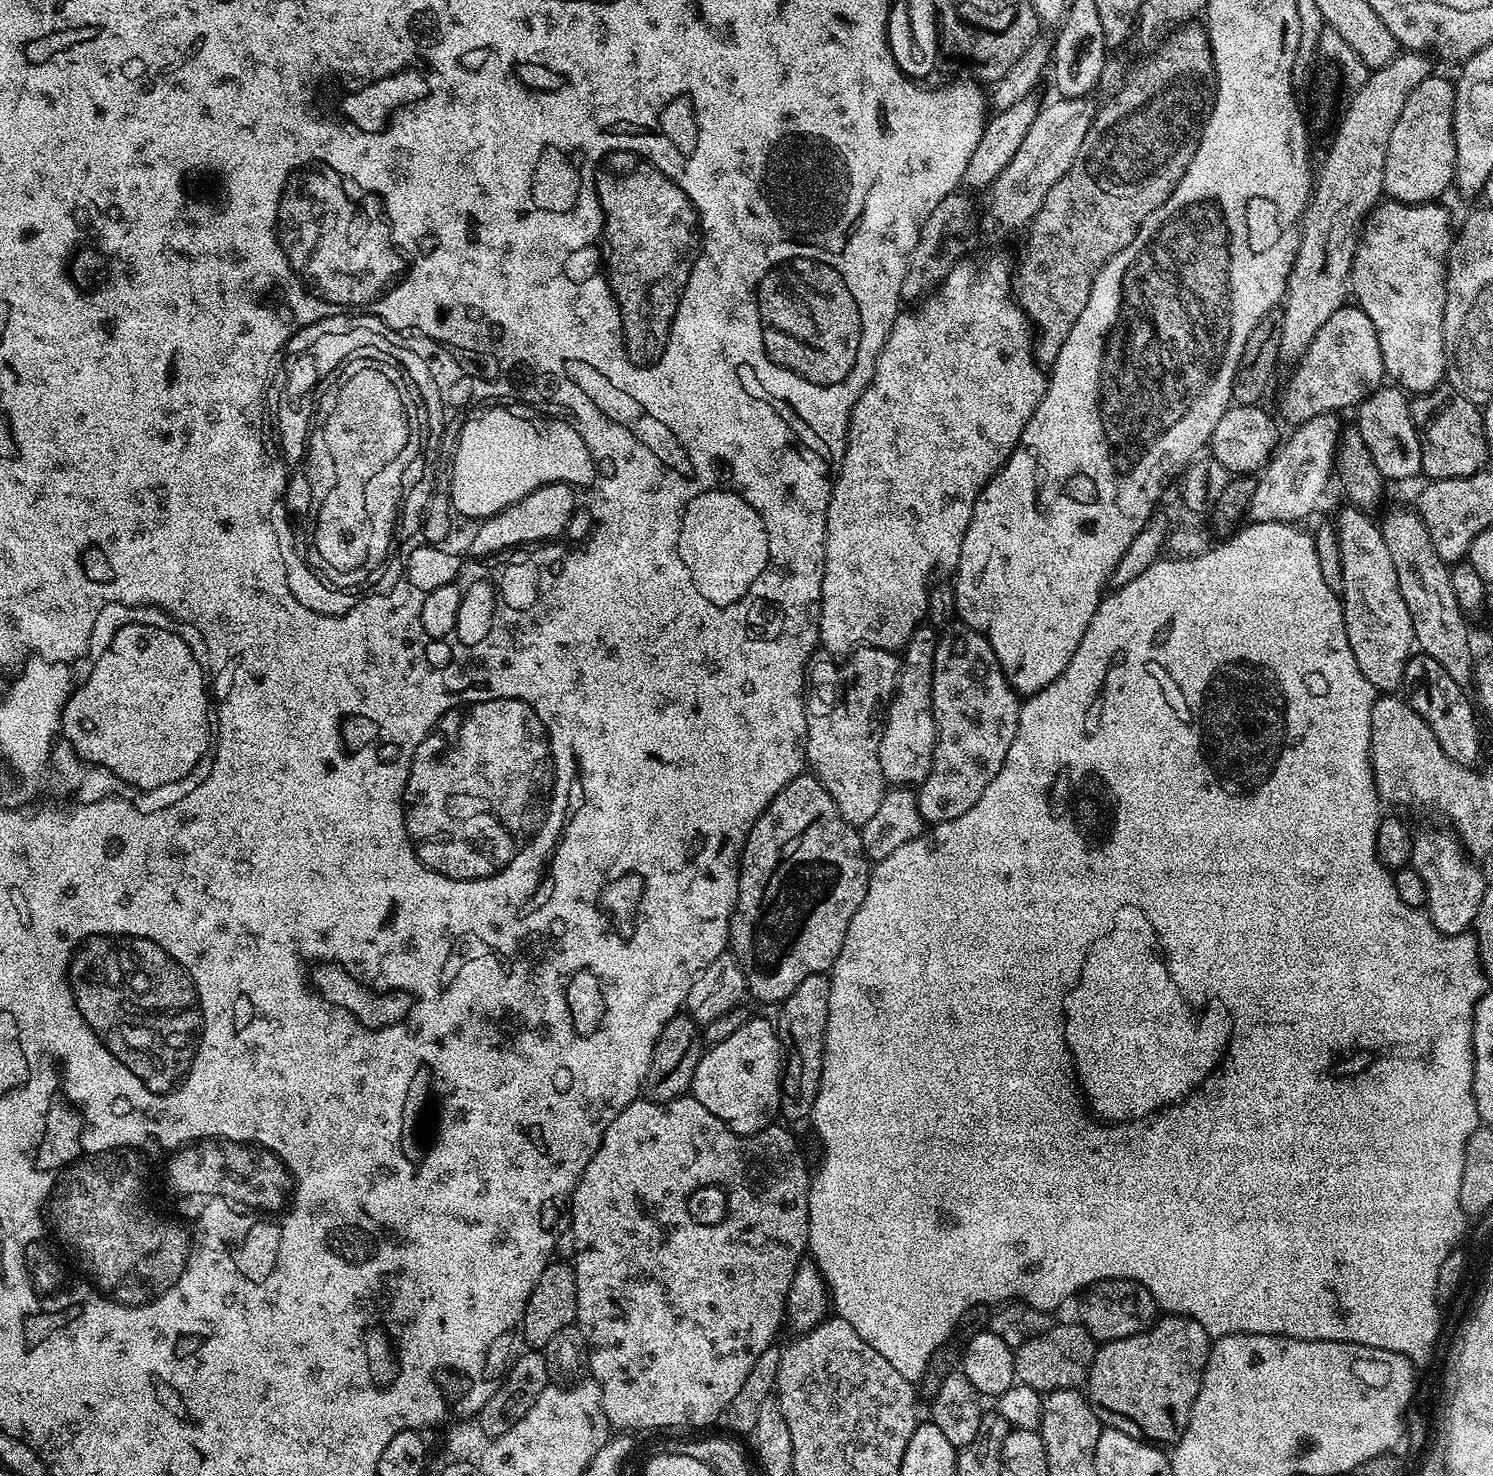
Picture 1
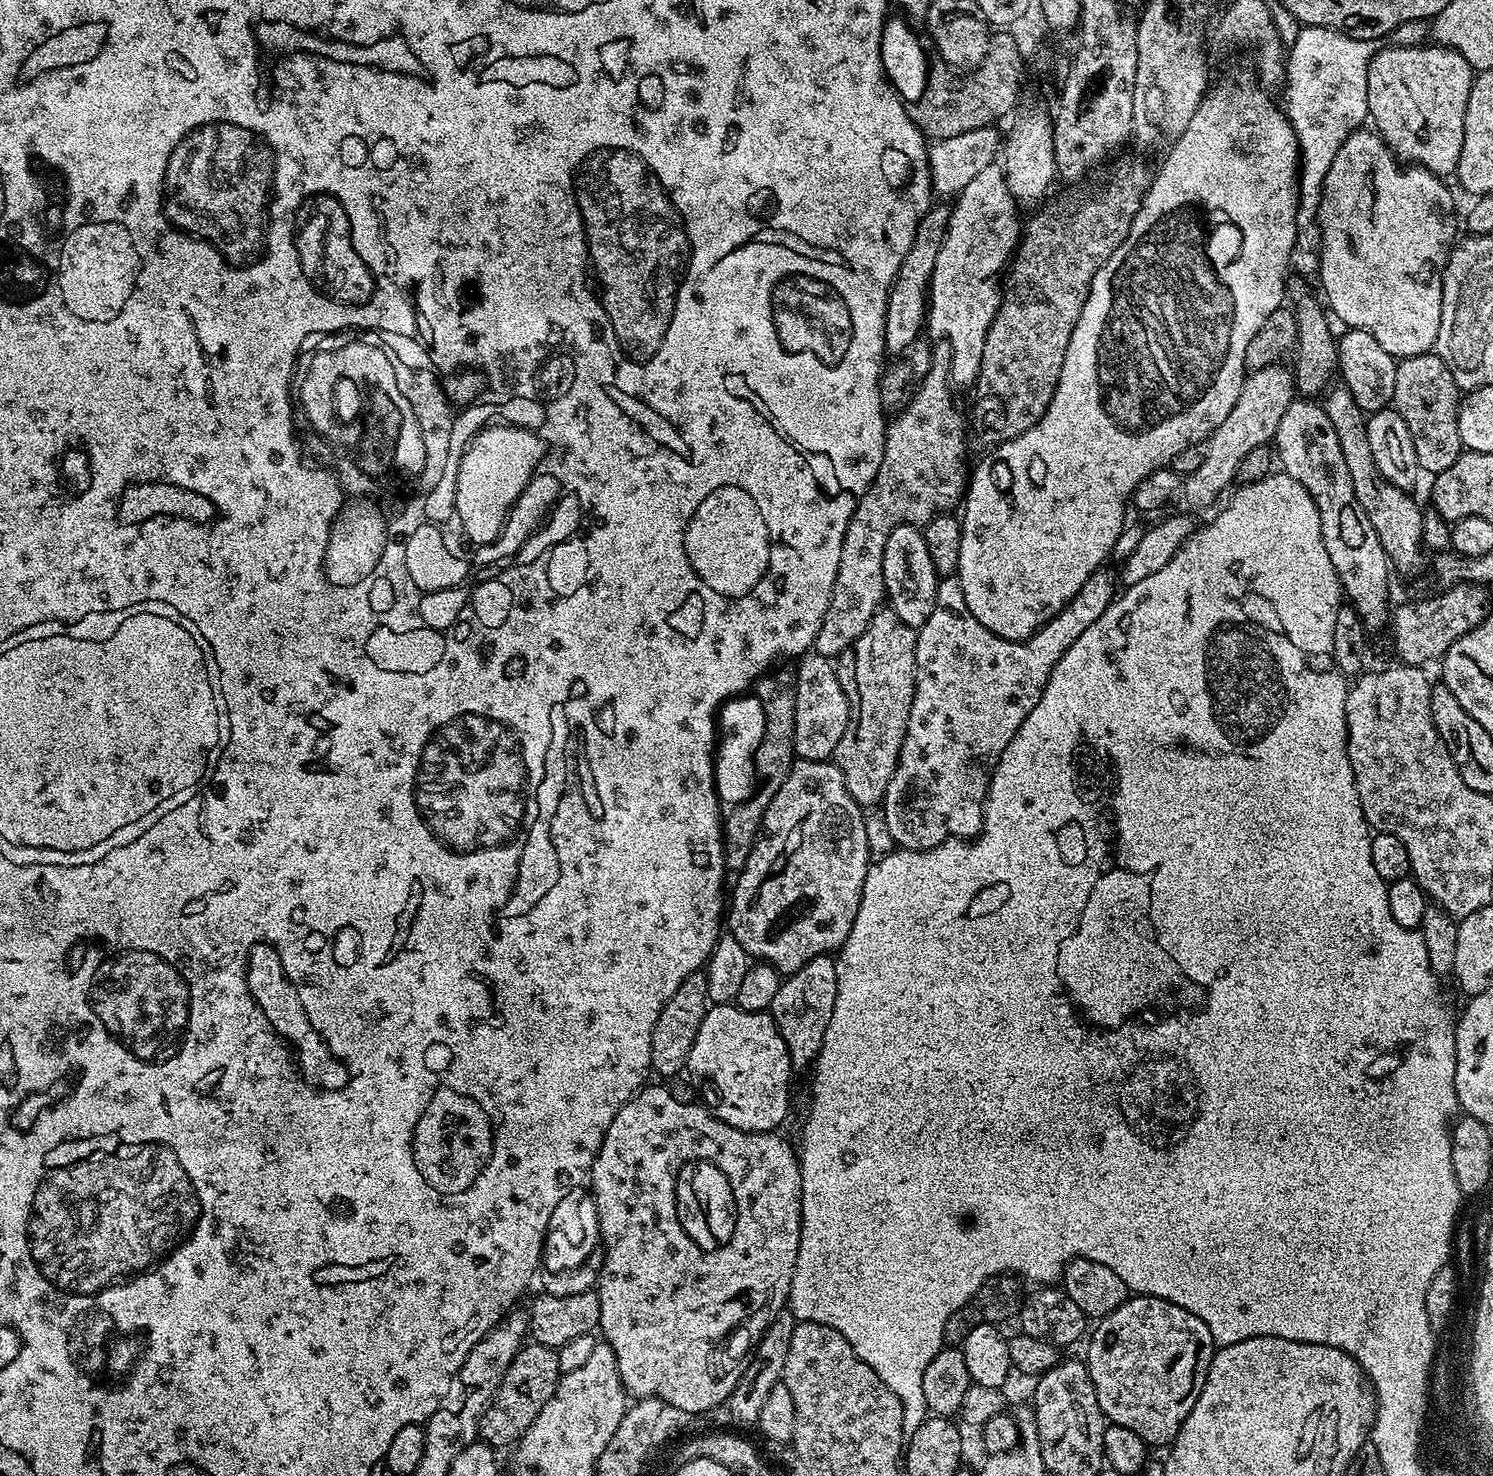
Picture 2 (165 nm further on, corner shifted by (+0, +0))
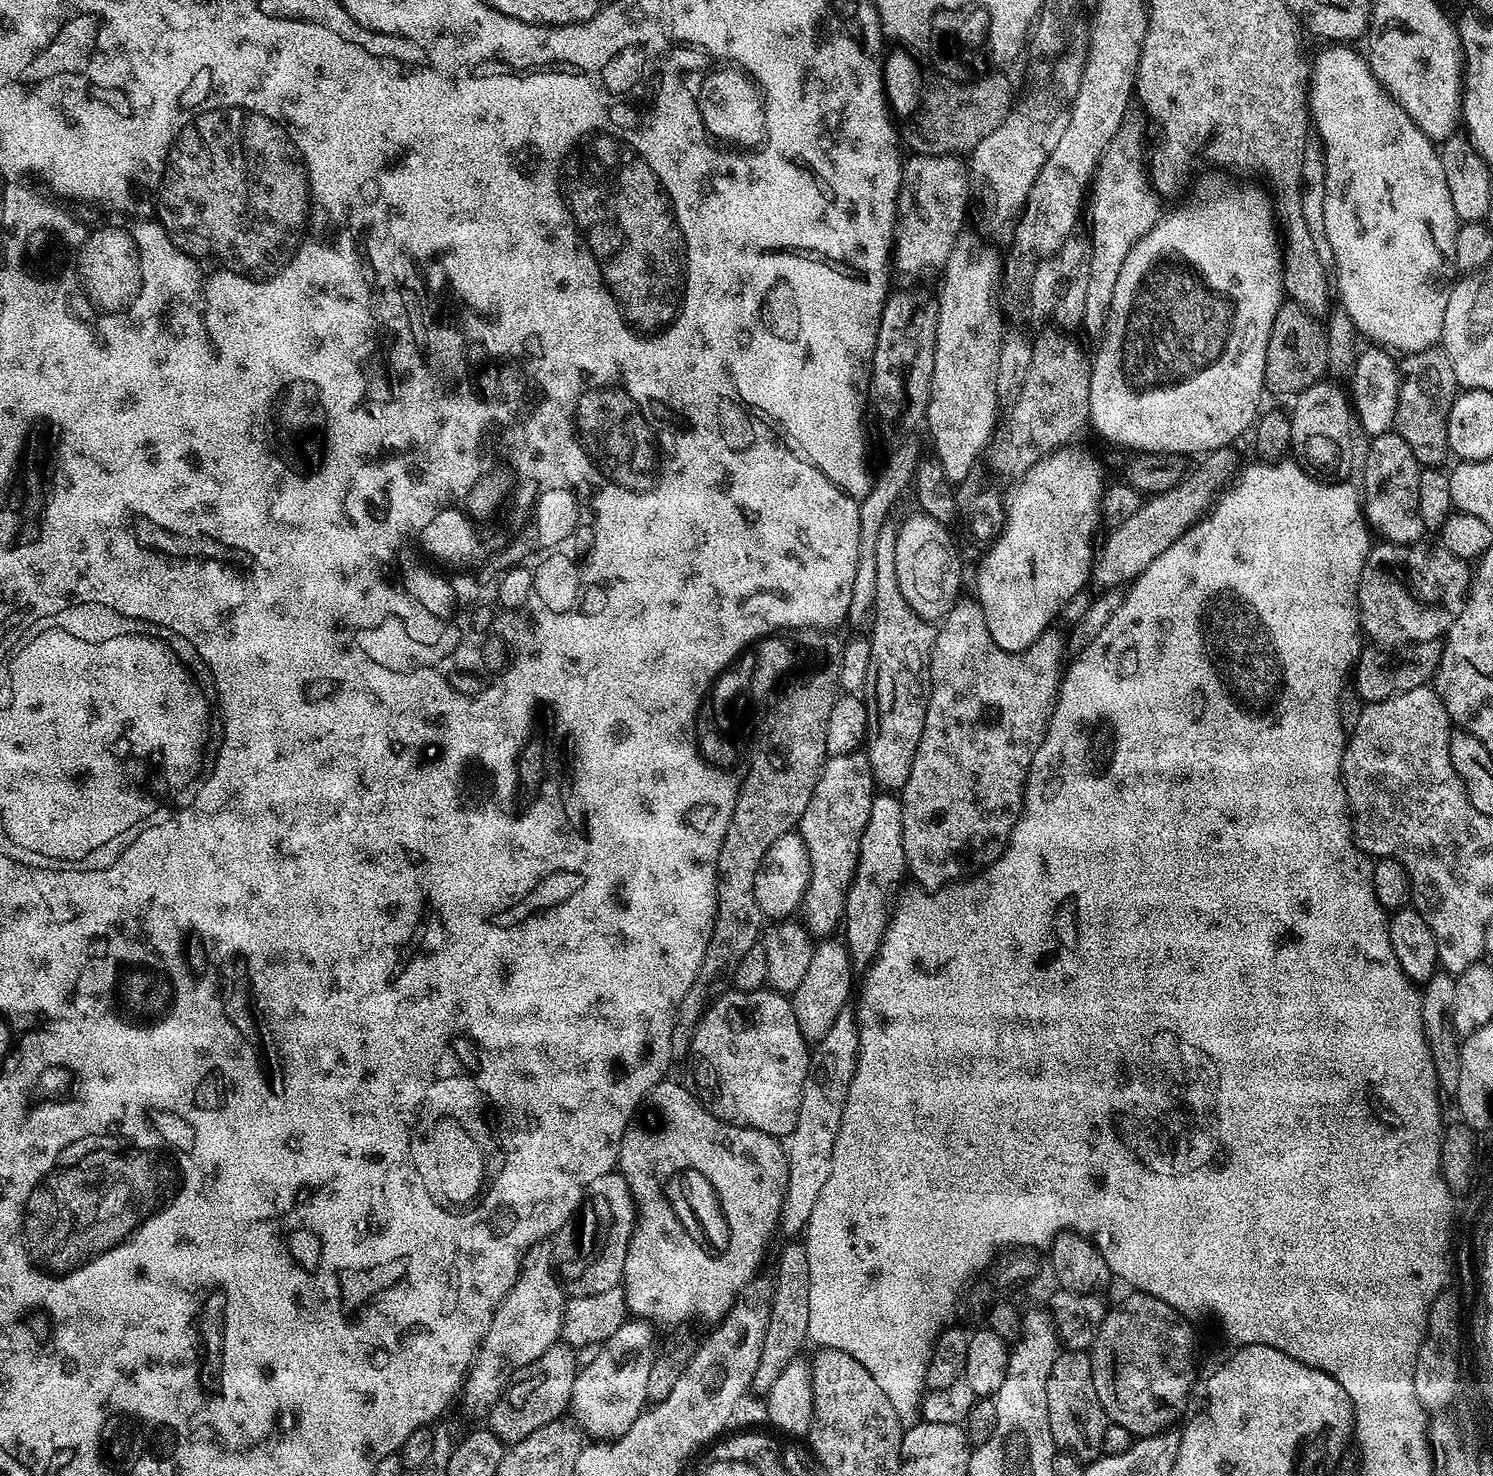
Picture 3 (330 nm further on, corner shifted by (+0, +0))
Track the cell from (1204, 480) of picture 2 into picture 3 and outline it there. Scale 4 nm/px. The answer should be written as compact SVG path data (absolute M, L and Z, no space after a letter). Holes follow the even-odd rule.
M1224 450L1209 455L1205 460L1208 461L1193 476L1185 475L1175 488L1145 499L1130 518L1111 529L1112 533L1105 538L1101 548L1099 545L1090 567L1091 579L1096 579L1101 589L1112 590L1117 587L1115 584L1127 585L1135 580L1162 550L1171 546L1196 522L1202 504L1207 505L1212 492L1223 484L1236 462L1236 456L1232 450Z

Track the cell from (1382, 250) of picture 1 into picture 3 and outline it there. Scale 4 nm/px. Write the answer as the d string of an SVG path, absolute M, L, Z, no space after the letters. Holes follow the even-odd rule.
M1328 46L1325 52L1316 56L1316 64L1310 68L1310 87L1308 88L1308 107L1314 132L1320 135L1324 157L1324 181L1326 182L1326 202L1324 203L1324 221L1326 222L1326 238L1330 238L1330 246L1334 250L1336 266L1334 284L1340 287L1339 301L1344 304L1353 320L1357 333L1373 336L1373 341L1387 346L1400 354L1420 352L1433 347L1444 335L1444 319L1446 318L1446 302L1452 293L1452 286L1458 276L1455 260L1455 238L1458 229L1454 202L1450 202L1450 186L1448 173L1444 171L1441 153L1436 153L1437 145L1428 139L1427 134L1419 128L1406 114L1404 107L1380 84L1367 59L1355 52L1352 46Z

